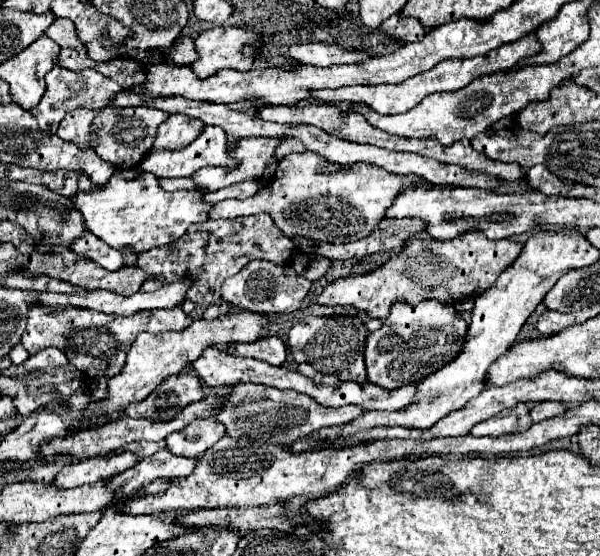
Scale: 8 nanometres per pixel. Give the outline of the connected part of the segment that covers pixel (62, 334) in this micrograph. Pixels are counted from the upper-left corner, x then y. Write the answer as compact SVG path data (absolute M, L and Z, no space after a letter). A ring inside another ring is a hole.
M42 303L30 307L28 311L28 325L22 335L22 345L28 353L38 353L46 347L58 347L66 351L68 361L78 367L88 377L114 377L122 371L126 353L130 343L134 343L136 335L142 331L158 333L158 331L182 331L192 323L190 315L186 315L180 307L172 311L138 311L138 315L118 317L108 313L98 313L90 309L78 307L62 307L62 311L46 311Z

